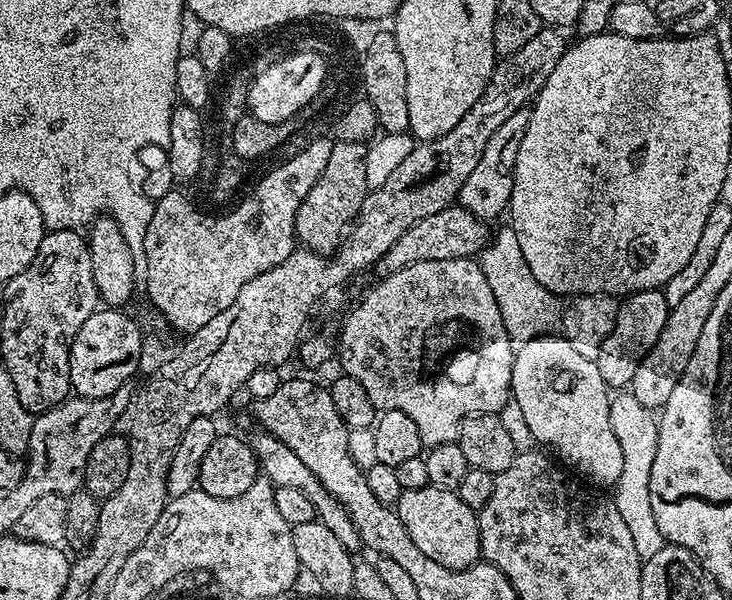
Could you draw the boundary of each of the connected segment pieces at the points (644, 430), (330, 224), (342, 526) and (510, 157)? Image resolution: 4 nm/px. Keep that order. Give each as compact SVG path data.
M631 390L617 391L611 397L610 430L614 430L614 438L618 438L618 446L622 446L622 474L618 474L618 482L614 486L614 503L618 514L622 514L622 522L626 522L630 530L630 539L641 561L654 558L658 550L666 547L664 535L662 530L658 530L658 522L654 522L654 510L650 506L650 466L654 466L654 454L658 454L659 429L657 413L642 406Z
M336 140L326 162L326 170L318 174L318 182L310 186L310 192L298 206L296 215L296 239L309 251L320 255L331 255L339 248L341 241L348 235L352 223L360 213L362 202L369 194L366 182L366 158L369 145L358 141Z
M256 430L253 436L249 435L247 442L256 454L259 471L273 486L276 488L291 486L293 490L302 490L302 494L306 494L306 498L310 498L310 502L314 506L316 519L336 535L342 542L342 546L346 546L346 550L353 554L359 553L358 550L361 551L360 536L356 533L351 514L345 510L342 502L338 502L338 498L334 498L334 494L330 494L330 490L326 490L326 486L322 486L322 482L318 482L318 478L314 478L310 466L305 466L302 458L298 458L298 454L294 454L294 450L290 450L290 446L286 446L286 442L274 438L269 432L263 430Z
M520 109L498 126L493 137L486 142L478 165L474 166L473 173L463 183L458 197L459 205L470 210L485 222L491 221L490 218L507 211L509 200L513 194L513 170L517 164L518 147L522 144L522 138L525 137L526 126L529 125L529 114L529 109Z

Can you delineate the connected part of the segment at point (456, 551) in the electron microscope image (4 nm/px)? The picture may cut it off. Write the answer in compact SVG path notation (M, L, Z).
M430 487L403 490L394 511L402 526L406 526L410 542L414 542L414 546L418 546L426 558L434 558L434 562L450 570L468 568L481 559L478 513L470 510L470 506L466 506L456 492Z

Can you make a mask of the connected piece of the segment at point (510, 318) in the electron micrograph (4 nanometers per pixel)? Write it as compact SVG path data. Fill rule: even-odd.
M504 226L497 232L495 229L488 247L480 251L478 263L482 274L486 274L486 282L490 282L490 290L494 290L502 322L513 345L519 346L539 336L549 335L555 329L552 327L561 323L561 297L546 290L546 286L530 274L530 266L526 266L526 258L522 258L522 246L518 246L518 234L510 226Z

